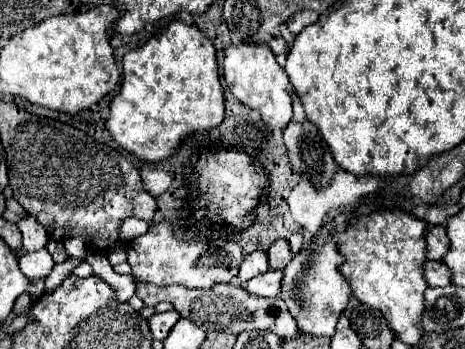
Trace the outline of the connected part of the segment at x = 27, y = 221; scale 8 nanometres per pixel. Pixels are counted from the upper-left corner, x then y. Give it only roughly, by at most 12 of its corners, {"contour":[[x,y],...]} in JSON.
{"contour":[[26,214],[18,228],[24,250],[40,250],[48,234],[32,214]]}

